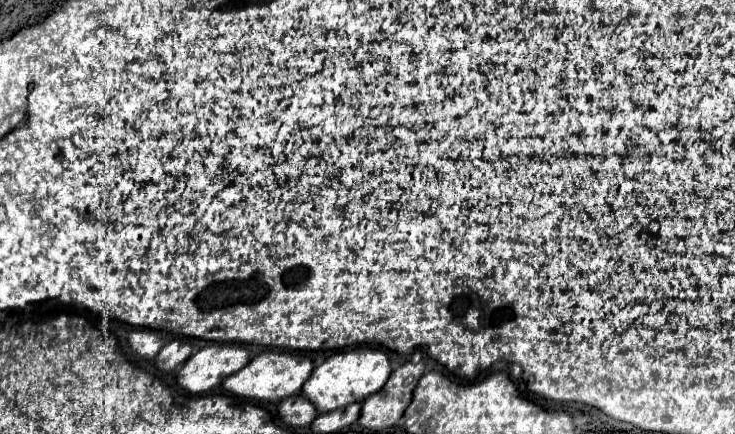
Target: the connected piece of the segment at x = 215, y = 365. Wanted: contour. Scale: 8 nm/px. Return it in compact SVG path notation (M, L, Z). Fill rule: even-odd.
M211 344L191 356L181 368L177 382L191 394L205 394L223 384L223 378L235 374L249 362L249 352L241 346Z

